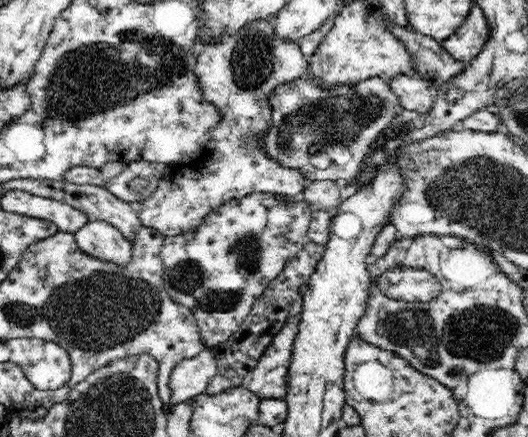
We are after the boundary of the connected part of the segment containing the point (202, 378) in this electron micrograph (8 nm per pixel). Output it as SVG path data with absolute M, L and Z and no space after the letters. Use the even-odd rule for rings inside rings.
M205 349L196 357L181 361L170 377L172 395L167 408L206 393L206 387L217 375L216 362L214 349Z

